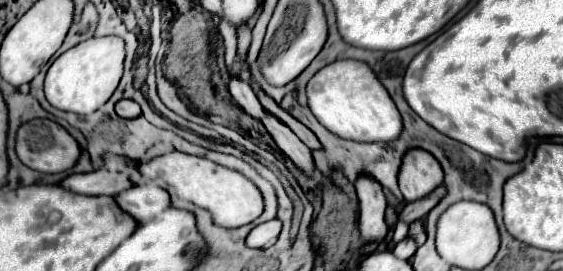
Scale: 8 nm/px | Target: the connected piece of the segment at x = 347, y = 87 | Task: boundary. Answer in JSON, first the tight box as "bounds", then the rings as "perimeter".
{"bounds":[307,60,401,142],"perimeter":[[[337,60],[321,68],[307,84],[309,108],[327,130],[359,142],[389,142],[401,134],[401,114],[375,72],[361,60]]]}

